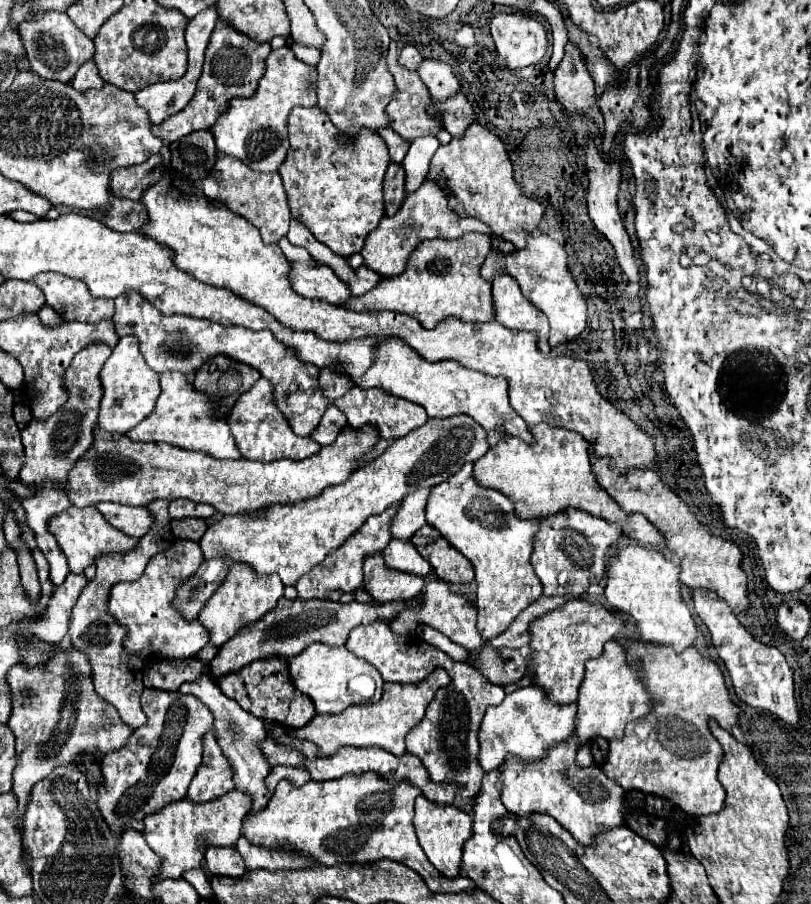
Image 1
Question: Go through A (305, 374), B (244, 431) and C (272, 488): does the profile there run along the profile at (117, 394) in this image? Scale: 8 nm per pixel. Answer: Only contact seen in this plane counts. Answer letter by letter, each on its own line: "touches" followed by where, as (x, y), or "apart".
A: touches (140, 352)
B: apart
C: touches (108, 431)

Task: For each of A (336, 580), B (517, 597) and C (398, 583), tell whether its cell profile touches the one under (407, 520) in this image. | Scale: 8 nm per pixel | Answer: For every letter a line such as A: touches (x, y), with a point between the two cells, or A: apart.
A: touches (390, 520)
B: touches (425, 506)
C: apart

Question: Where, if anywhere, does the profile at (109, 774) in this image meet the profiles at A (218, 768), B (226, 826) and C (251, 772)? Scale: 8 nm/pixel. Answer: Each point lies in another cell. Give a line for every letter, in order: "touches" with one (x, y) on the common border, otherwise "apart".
A: touches (199, 762)
B: touches (159, 810)
C: touches (203, 703)

